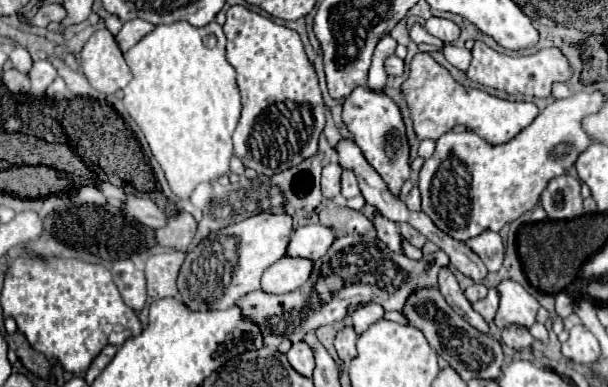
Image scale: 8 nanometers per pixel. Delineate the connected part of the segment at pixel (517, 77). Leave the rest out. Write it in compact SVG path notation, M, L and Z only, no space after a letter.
M475 42L473 46L473 60L467 70L469 80L487 86L505 90L507 94L525 94L535 98L549 98L551 96L551 84L553 82L567 82L571 78L571 68L565 60L565 56L557 48L537 50L535 54L501 54L493 48L489 48L485 42Z

